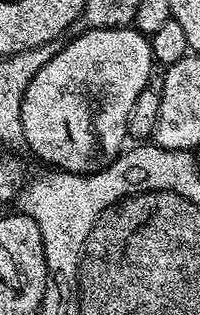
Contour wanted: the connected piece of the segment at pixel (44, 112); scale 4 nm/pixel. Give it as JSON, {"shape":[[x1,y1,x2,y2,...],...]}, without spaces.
{"shape":[[133,26,128,28,91,28,89,32,77,33,73,40,63,43,62,49,51,60,44,62,44,66,40,66,40,70,36,70,32,82,28,82,28,86,24,90,24,98,22,99,22,138,25,147,27,149,30,147,44,163,50,164,46,166,53,166,55,169,64,172,81,172,85,174,87,172,99,172,101,168,107,168,112,161,119,159,120,153,123,151,122,143,127,143,128,110,132,110,133,104,136,103,136,94,143,92,151,83,150,71,153,68,156,68,156,61,150,49,150,41,146,35]]}

